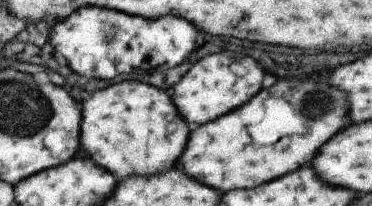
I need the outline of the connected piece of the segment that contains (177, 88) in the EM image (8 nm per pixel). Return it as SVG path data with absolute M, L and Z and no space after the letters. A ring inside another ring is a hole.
M229 52L211 54L200 59L179 84L172 86L173 102L189 124L205 124L251 100L261 90L263 78L265 72L253 58L237 58Z

